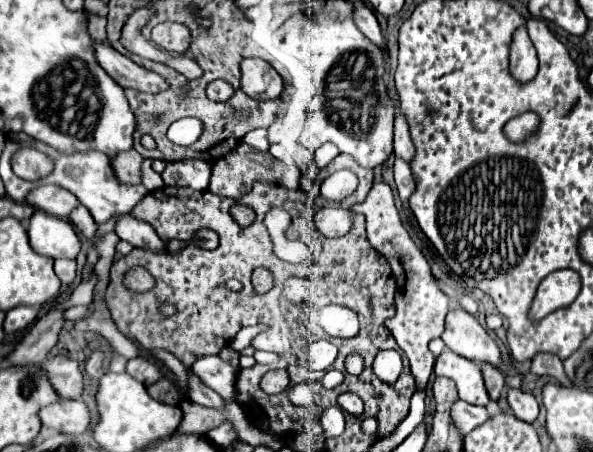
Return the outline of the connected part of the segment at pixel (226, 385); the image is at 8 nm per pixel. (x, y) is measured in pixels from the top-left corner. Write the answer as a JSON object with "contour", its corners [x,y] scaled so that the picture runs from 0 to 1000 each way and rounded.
{"contour":[[[368,785],[334,790],[324,808],[324,821],[341,838],[344,852],[371,869],[378,883],[395,883],[395,843],[398,843],[398,812],[371,799]]]}

